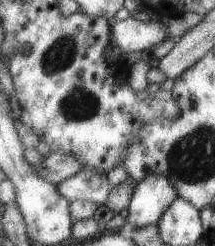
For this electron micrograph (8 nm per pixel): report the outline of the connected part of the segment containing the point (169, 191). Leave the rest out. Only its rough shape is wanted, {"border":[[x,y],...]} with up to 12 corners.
{"border":[[168,175],[135,186],[126,221],[158,226],[179,197]]}

